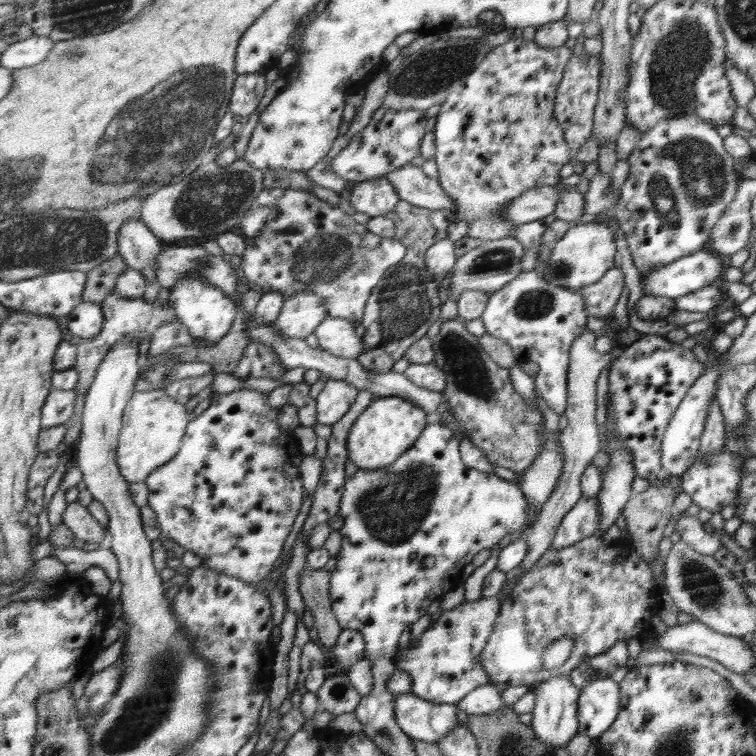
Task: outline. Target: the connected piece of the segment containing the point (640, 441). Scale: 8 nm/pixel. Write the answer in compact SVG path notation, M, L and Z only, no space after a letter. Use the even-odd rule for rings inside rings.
M644 333L632 344L620 345L616 358L609 367L607 418L612 417L619 438L635 458L636 473L650 482L662 475L663 436L675 411L704 370L702 363L694 356L682 356L680 347L682 346L664 340L662 335Z

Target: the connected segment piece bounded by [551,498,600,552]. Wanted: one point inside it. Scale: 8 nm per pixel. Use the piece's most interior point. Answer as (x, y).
(581, 521)

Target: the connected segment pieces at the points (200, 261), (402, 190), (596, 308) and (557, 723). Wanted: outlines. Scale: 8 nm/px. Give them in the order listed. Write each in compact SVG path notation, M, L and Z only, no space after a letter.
M165 243L164 250L156 260L157 281L160 282L161 288L169 290L178 277L190 271L194 271L194 276L200 275L208 283L223 289L236 303L240 303L242 309L242 294L237 292L238 280L235 271L222 255L208 254L202 245L177 246L174 243L172 246Z
M406 164L384 177L395 186L400 200L422 208L446 209L457 214L455 201L447 196L439 180L429 177L420 165Z
M611 268L599 282L580 290L587 303L588 316L604 318L614 311L614 306L624 288L624 273L620 268Z
M558 675L533 688L535 708L532 710L531 726L534 736L546 741L550 748L564 747L579 732L578 702L582 690L572 684L569 675Z

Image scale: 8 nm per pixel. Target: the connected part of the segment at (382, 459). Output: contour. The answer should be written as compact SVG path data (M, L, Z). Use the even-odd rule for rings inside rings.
M401 396L374 398L350 429L347 459L362 470L375 470L392 465L423 435L424 428L427 428L426 424L429 424L426 422L426 413L419 405Z

